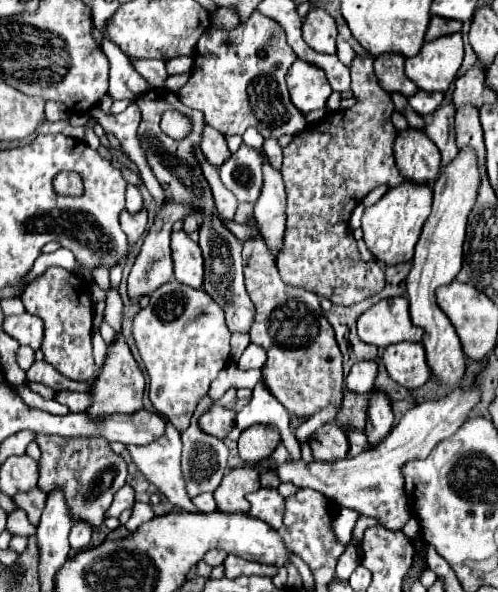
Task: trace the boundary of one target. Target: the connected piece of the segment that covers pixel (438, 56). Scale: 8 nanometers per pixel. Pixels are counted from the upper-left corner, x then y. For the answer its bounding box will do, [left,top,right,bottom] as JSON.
[406,33,464,93]

